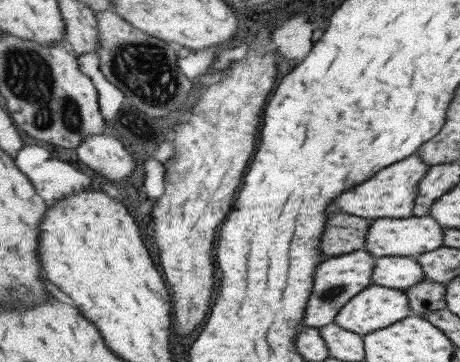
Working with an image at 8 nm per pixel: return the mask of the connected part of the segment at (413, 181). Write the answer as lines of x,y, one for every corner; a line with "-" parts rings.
409,155
398,163
392,163
384,169
376,171
364,183
342,191
330,205
336,211
342,211
344,214
364,218
368,221
376,218
404,219
412,217
412,206
414,206
414,196
418,190
418,180
424,177
426,170
428,170
426,163
418,159
416,155

